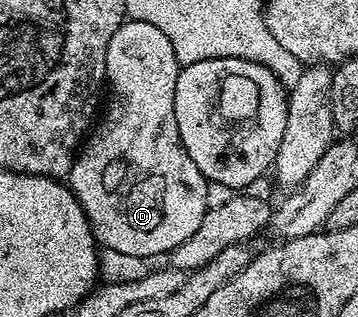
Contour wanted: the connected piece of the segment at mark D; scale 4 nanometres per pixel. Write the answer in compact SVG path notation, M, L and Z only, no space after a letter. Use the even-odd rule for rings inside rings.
M129 19L122 23L119 29L115 29L115 37L111 37L111 45L107 45L105 77L107 95L109 91L109 104L106 107L104 104L99 122L92 128L91 134L84 140L83 146L80 148L77 158L73 160L73 168L67 176L67 186L85 211L90 225L93 226L93 234L97 236L98 244L118 255L130 255L146 261L152 260L152 255L168 256L179 245L183 245L183 241L187 241L187 237L191 237L191 233L195 233L195 229L199 229L199 225L203 225L203 217L209 210L207 205L209 183L203 177L203 173L199 173L199 165L195 165L195 161L191 161L191 157L187 157L187 149L179 137L179 125L175 121L175 81L178 70L179 64L175 57L175 49L171 49L171 41L167 41L167 36L159 29L155 29L155 25L147 25L147 21Z

